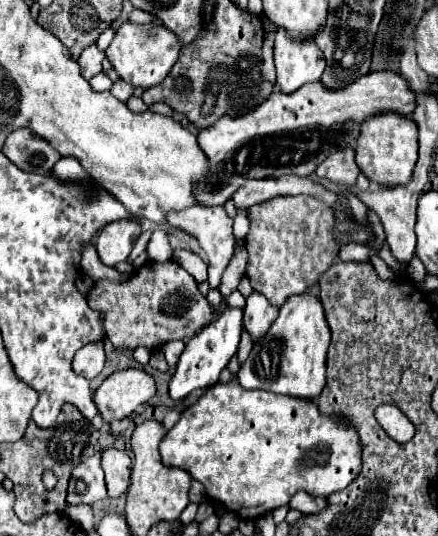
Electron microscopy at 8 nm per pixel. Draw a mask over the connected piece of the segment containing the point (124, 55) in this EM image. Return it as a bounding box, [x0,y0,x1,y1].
[105,23,181,89]

